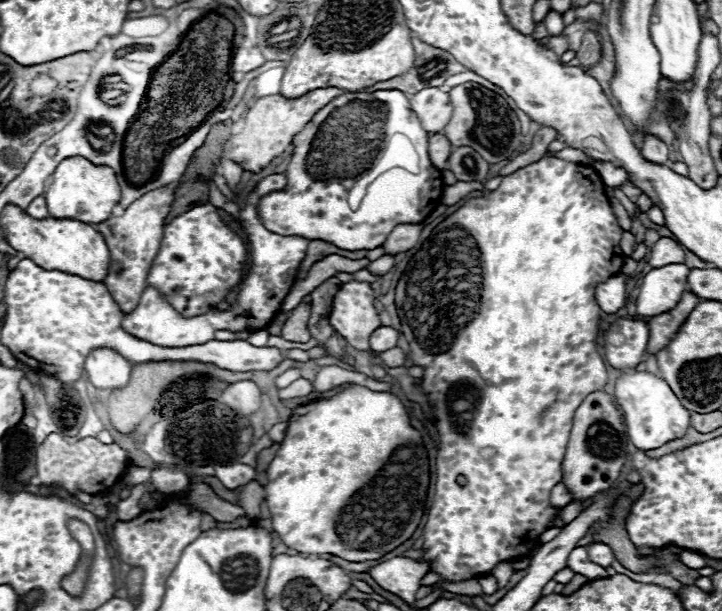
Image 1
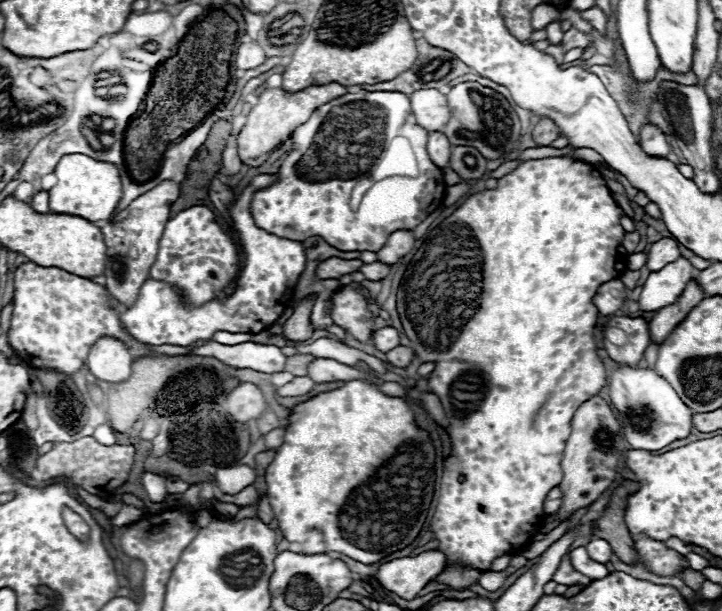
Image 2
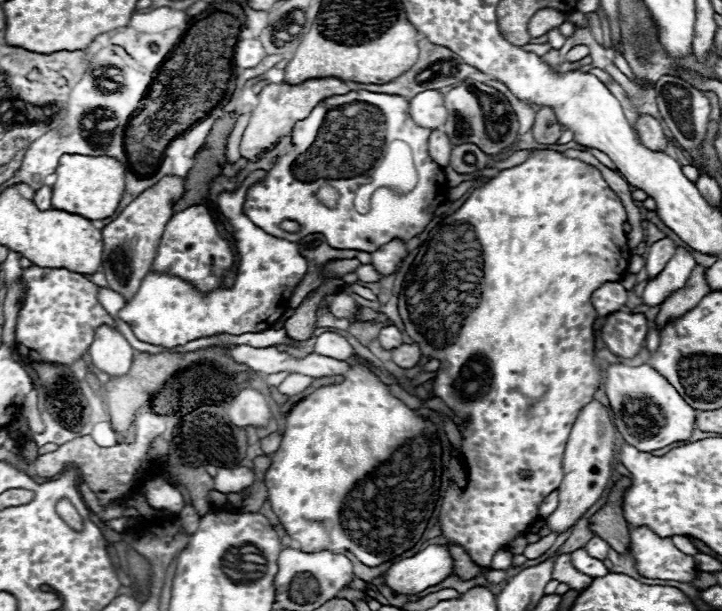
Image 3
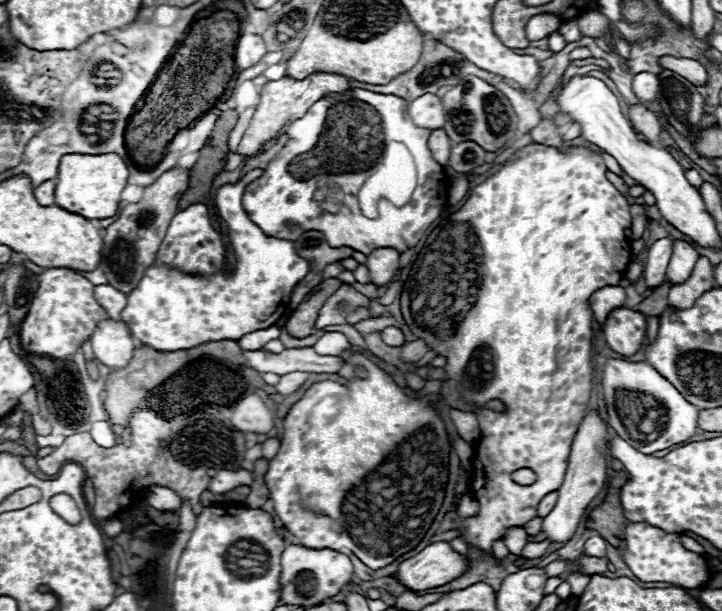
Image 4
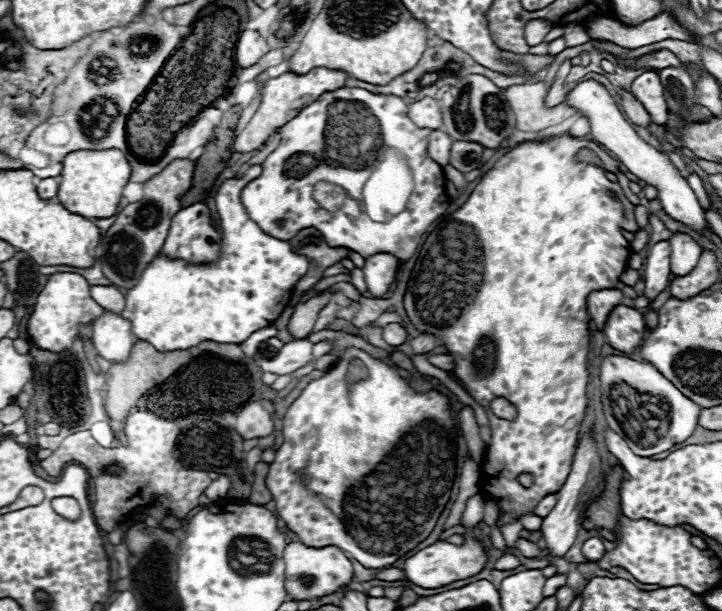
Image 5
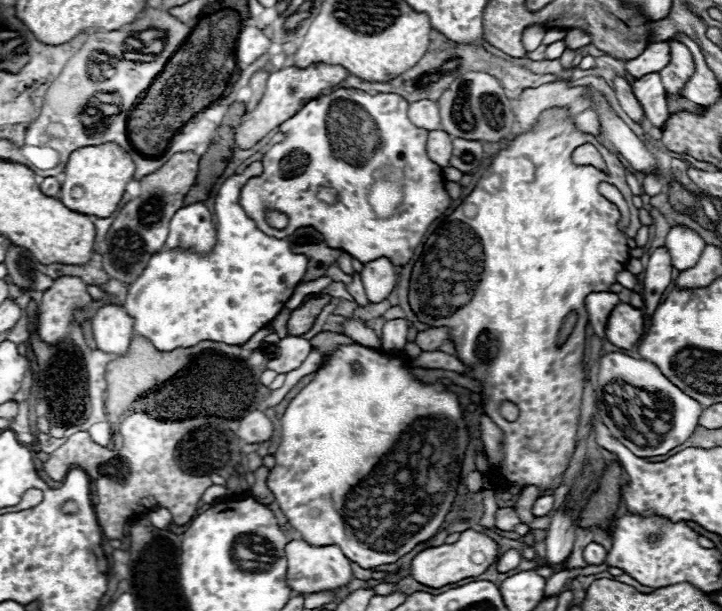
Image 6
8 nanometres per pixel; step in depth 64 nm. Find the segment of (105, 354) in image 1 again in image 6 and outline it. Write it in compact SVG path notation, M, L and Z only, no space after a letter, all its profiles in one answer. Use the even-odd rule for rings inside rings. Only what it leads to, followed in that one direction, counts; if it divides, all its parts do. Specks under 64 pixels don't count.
M100 306L92 318L92 332L98 350L122 356L134 338L134 320L118 306Z

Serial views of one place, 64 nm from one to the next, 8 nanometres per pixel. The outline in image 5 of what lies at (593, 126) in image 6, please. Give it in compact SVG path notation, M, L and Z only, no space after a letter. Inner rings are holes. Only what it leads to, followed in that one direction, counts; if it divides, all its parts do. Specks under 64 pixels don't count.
M578 116L576 120L574 120L574 124L570 126L570 136L574 136L574 138L580 138L580 136L586 136L588 132L590 132L590 126L588 126L588 120L586 118L582 118L582 116Z

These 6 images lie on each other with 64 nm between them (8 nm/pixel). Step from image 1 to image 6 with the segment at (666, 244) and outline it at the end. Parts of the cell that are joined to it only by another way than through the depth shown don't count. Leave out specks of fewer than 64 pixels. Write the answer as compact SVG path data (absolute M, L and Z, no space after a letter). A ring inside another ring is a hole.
M666 246L656 248L650 258L648 258L648 266L644 270L644 290L642 290L642 298L646 302L644 314L652 317L662 294L666 292L666 288L672 284L670 278L672 272L672 262L670 262L670 254L666 250Z

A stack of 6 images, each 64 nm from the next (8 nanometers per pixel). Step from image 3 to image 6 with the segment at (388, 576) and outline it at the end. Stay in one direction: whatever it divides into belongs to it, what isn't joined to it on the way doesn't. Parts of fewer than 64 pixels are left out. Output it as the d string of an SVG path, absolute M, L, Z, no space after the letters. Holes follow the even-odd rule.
M464 530L460 534L460 540L454 544L440 544L418 552L410 562L410 576L424 586L440 588L470 576L480 576L496 560L496 554L498 554L498 544L492 538L478 534L476 530Z

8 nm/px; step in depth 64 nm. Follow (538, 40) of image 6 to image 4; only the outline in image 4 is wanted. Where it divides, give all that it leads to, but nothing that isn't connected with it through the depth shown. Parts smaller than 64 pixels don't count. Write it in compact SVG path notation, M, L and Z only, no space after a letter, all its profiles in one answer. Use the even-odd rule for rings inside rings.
M546 14L532 16L530 22L526 24L526 36L528 36L528 40L546 38L554 30L558 30L560 24L562 24L562 20L558 20L558 16L546 16Z

